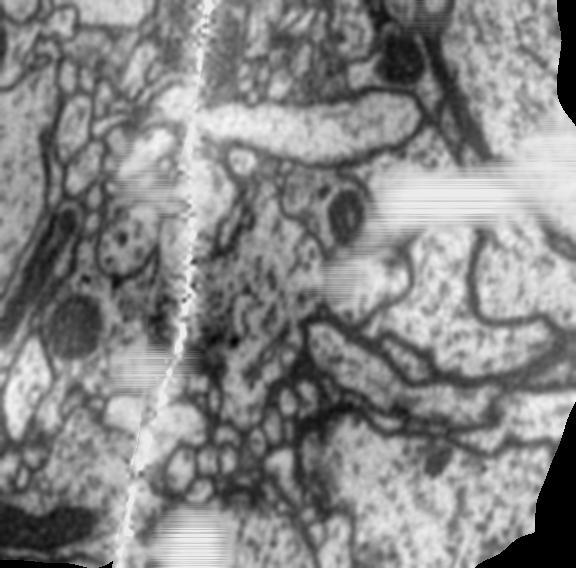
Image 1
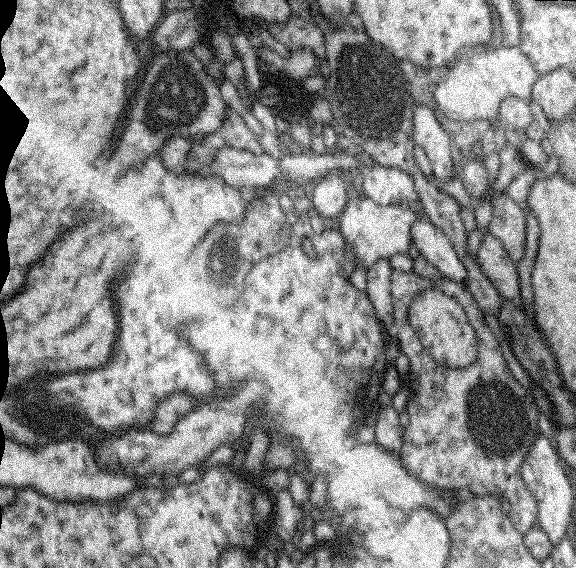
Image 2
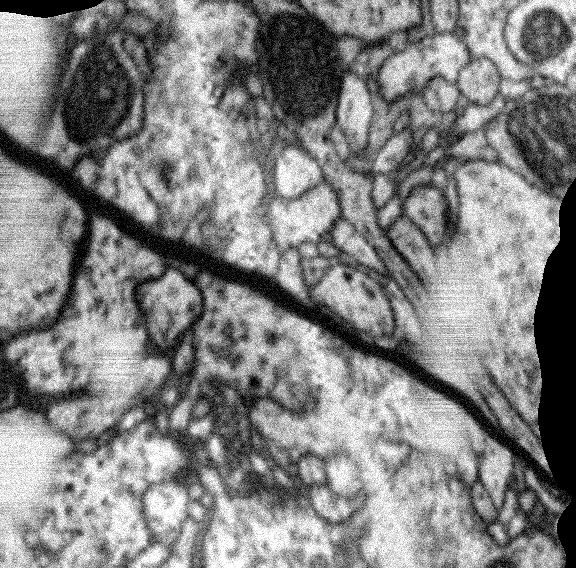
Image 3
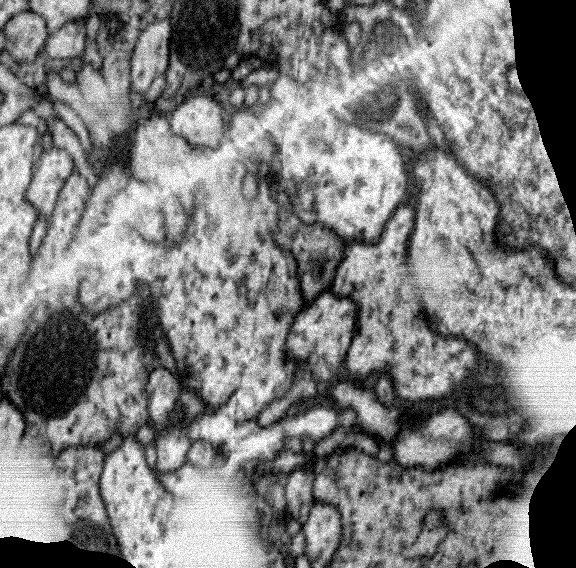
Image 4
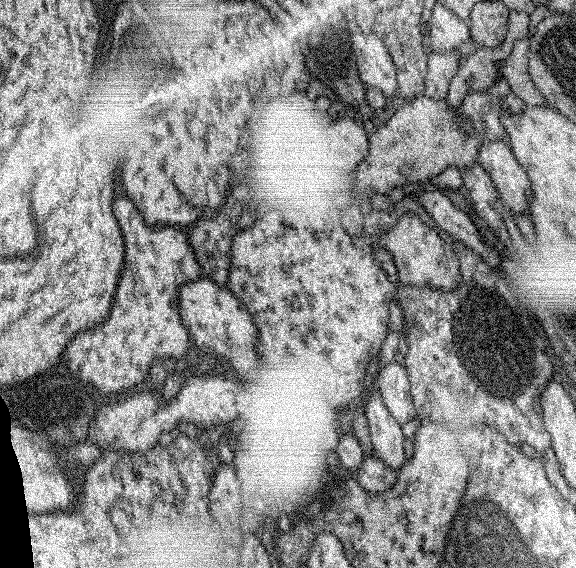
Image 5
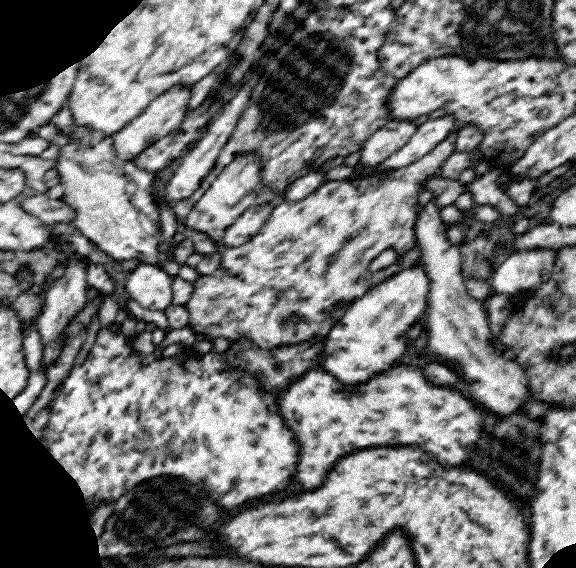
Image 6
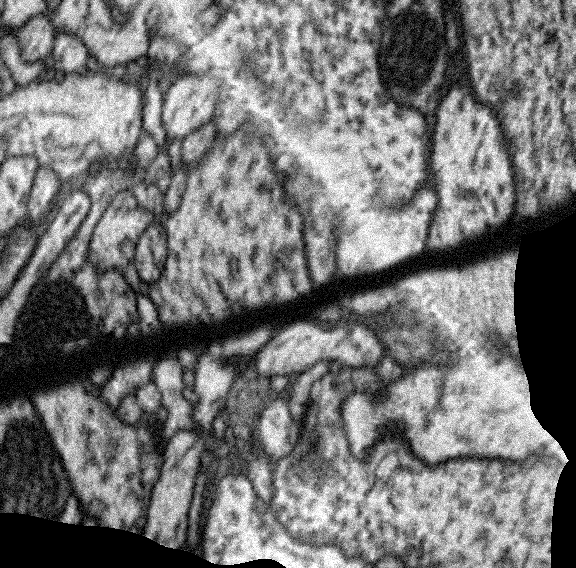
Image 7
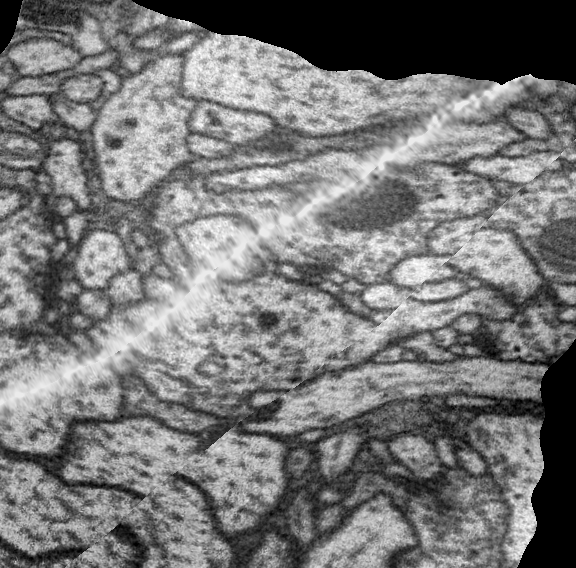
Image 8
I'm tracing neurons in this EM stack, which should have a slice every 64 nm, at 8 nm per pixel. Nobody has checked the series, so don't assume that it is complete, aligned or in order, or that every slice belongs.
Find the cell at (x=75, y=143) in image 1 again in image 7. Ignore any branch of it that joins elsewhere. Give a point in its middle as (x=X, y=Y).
(x=8, y=207)

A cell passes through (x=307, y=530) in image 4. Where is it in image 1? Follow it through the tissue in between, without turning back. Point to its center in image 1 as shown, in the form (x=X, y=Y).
(x=334, y=556)

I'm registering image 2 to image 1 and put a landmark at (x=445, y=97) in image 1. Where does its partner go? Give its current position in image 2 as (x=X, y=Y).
(x=126, y=131)

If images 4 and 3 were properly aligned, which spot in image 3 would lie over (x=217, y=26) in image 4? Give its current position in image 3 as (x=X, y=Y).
(x=286, y=60)

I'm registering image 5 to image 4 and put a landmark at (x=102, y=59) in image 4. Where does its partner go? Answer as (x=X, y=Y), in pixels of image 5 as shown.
(x=423, y=59)

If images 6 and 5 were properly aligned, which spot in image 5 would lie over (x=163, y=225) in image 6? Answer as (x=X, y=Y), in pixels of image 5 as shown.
(x=408, y=183)

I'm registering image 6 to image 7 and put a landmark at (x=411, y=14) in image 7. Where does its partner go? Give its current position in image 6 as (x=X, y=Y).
(x=116, y=528)

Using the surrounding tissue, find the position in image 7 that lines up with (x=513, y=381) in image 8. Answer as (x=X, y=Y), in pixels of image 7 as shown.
(x=175, y=496)

